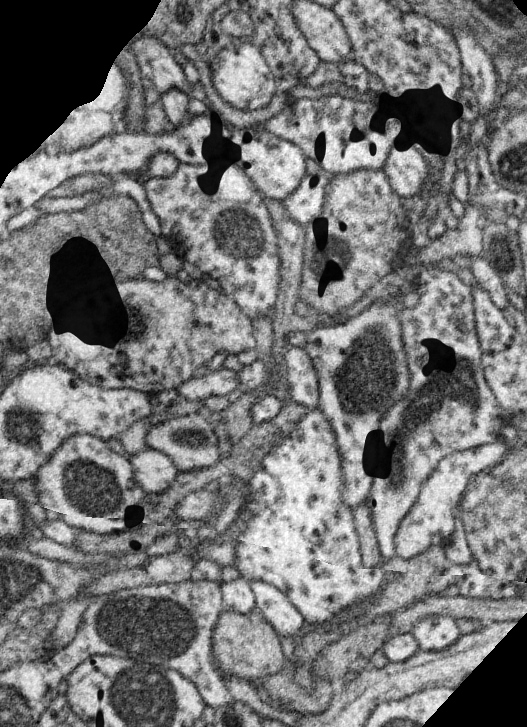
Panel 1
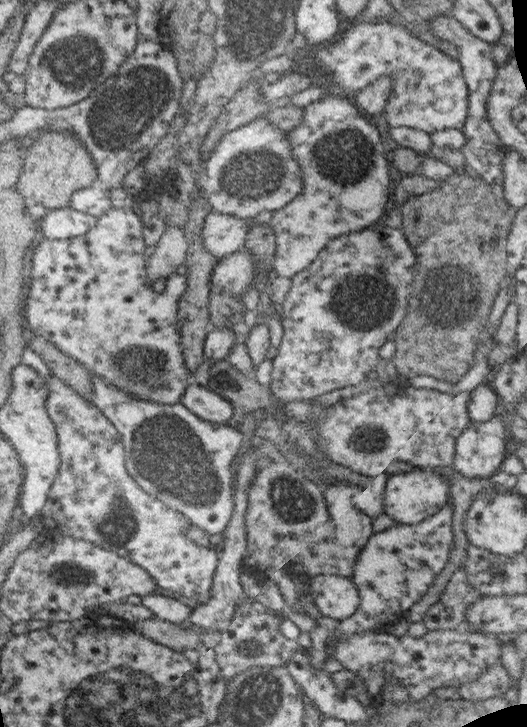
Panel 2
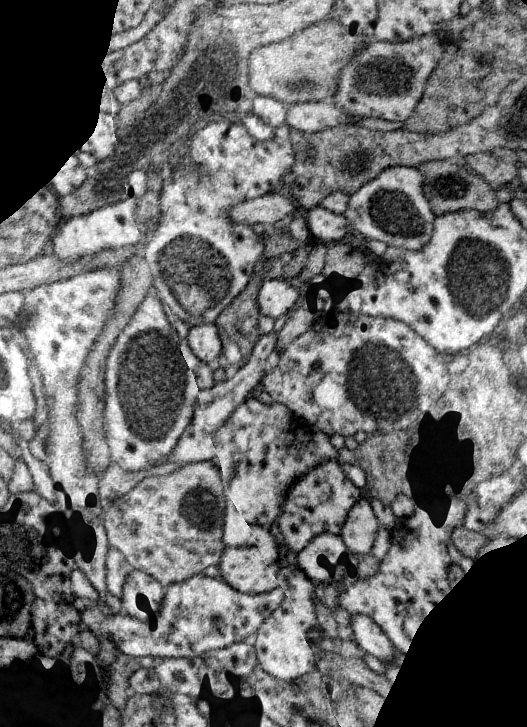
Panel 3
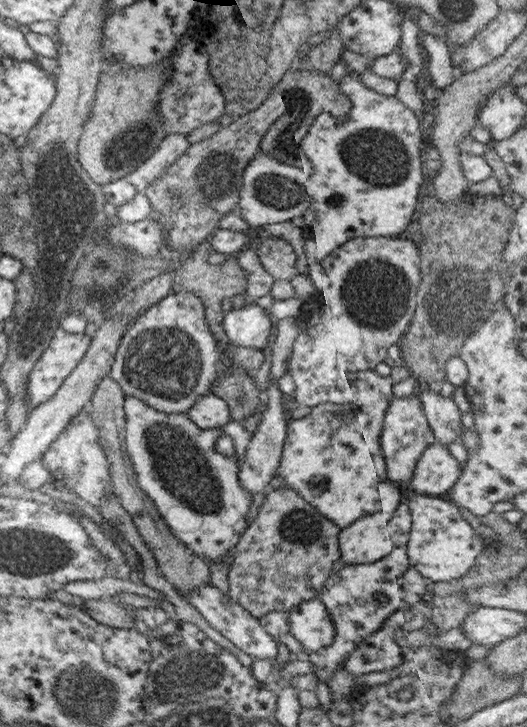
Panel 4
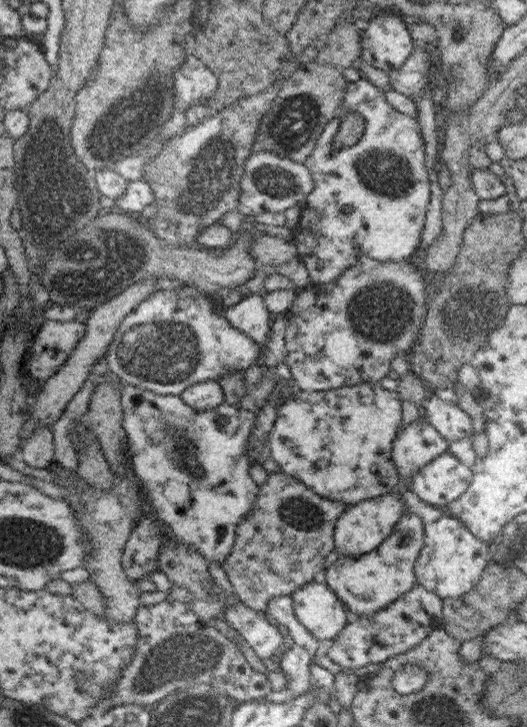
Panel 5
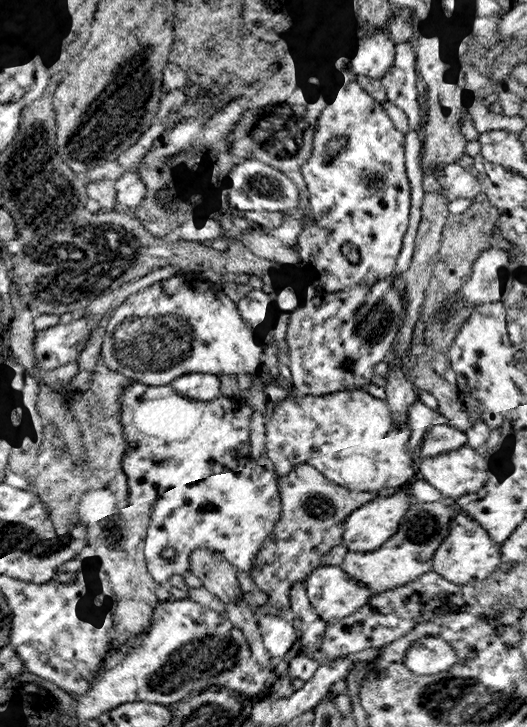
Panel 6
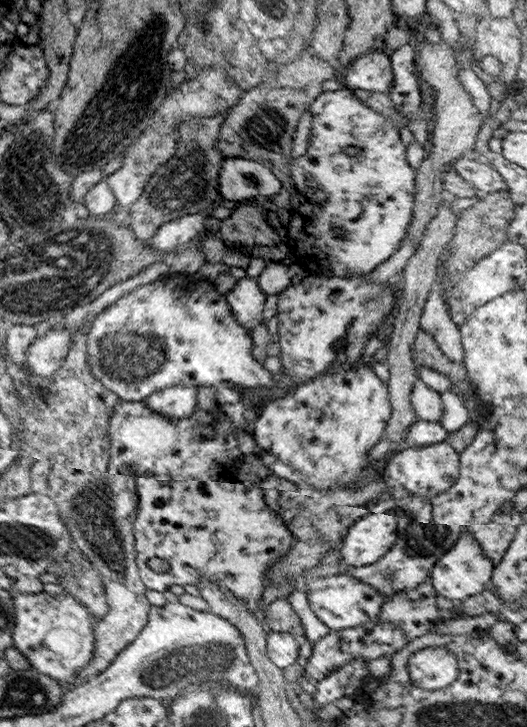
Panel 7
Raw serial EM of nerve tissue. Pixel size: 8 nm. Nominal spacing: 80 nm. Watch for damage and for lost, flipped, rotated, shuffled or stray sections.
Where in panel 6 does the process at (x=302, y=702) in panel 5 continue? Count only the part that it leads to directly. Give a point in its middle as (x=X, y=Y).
(x=273, y=713)

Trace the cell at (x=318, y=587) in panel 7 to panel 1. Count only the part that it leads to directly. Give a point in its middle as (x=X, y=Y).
(x=406, y=170)

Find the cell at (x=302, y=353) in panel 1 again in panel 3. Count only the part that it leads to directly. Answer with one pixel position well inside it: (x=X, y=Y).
(x=203, y=340)

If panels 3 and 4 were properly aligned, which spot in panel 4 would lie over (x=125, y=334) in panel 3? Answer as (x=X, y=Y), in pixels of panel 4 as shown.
(x=130, y=441)

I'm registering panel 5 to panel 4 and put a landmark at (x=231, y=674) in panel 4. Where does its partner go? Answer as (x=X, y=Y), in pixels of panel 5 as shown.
(x=226, y=656)

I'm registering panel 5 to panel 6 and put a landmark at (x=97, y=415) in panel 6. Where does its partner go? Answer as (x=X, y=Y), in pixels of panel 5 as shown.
(x=107, y=416)

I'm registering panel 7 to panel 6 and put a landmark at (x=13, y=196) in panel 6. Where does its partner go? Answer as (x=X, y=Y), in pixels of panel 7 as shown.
(x=2, y=201)

